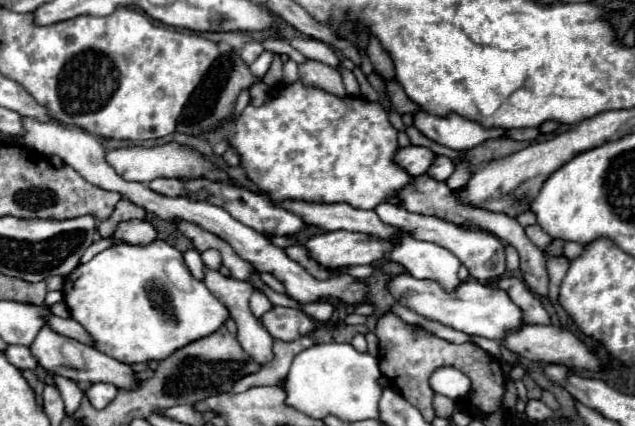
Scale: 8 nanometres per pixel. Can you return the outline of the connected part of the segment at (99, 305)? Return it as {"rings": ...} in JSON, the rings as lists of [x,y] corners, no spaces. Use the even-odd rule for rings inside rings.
{"rings":[[[156,239],[148,245],[114,245],[98,253],[88,263],[78,265],[64,281],[64,301],[70,309],[70,315],[92,335],[94,347],[122,363],[140,363],[140,361],[160,361],[172,355],[176,349],[212,335],[230,319],[230,311],[220,303],[202,281],[196,281],[178,249],[168,245],[162,239]]]}

